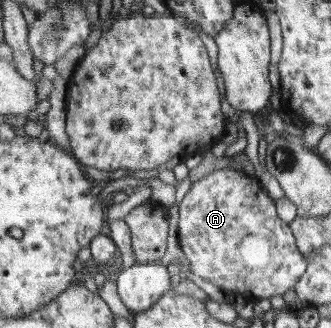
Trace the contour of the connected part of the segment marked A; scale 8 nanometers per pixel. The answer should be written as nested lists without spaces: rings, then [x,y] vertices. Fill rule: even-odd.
[[[221,169],[208,173],[207,176],[204,176],[192,184],[191,189],[185,194],[178,207],[179,244],[184,255],[190,262],[192,273],[211,282],[222,292],[222,294],[224,294],[226,298],[239,294],[242,299],[248,302],[249,298],[259,301],[261,299],[270,299],[273,296],[282,297],[284,292],[293,290],[296,286],[296,281],[298,281],[302,274],[306,272],[306,259],[295,245],[295,238],[291,233],[290,227],[288,224],[284,223],[283,220],[278,220],[279,216],[276,216],[276,212],[274,212],[274,204],[272,204],[272,200],[270,200],[270,198],[260,190],[260,184],[254,180],[254,176],[244,176],[244,173],[234,169]]]

